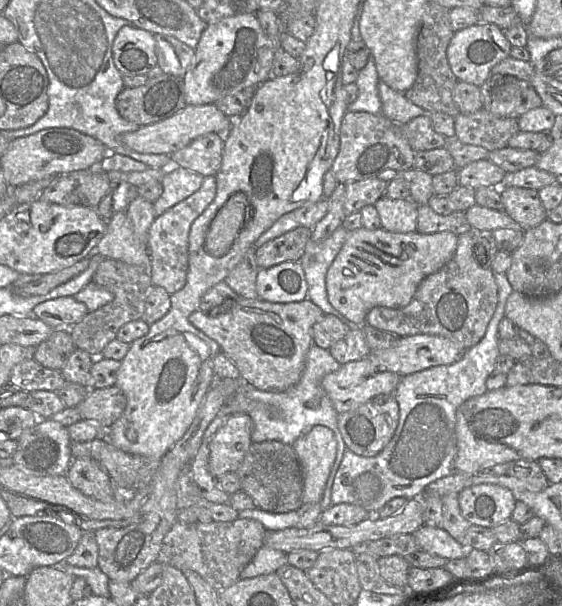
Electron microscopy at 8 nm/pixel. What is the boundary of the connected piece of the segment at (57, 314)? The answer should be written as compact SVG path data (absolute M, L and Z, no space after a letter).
M72 296L48 300L39 303L33 309L33 316L42 320L54 331L69 330L87 314L85 304L76 301Z

